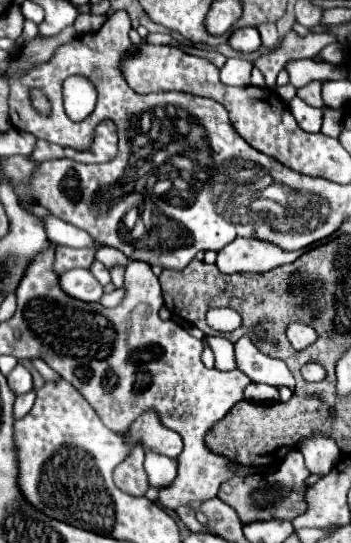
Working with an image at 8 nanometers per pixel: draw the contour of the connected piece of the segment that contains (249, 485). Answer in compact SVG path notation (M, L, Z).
M290 451L284 463L274 473L256 473L252 477L234 477L222 483L218 497L234 507L242 519L242 523L252 523L260 519L288 519L292 521L306 509L306 479L310 471L306 471L304 457L300 451Z

